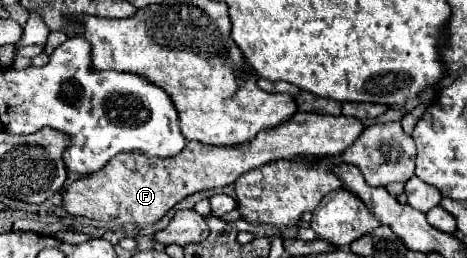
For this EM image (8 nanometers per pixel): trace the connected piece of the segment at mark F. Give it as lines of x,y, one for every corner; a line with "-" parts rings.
296,112
278,128
264,130
256,136
256,140
236,148
210,148
198,142
188,142
176,158
120,154
114,156
100,172
72,182
64,192
62,206
70,216
84,216
100,222
154,224
186,196
234,184
234,180
244,172
268,162
292,156
338,156
356,142
362,130
364,124
358,118

